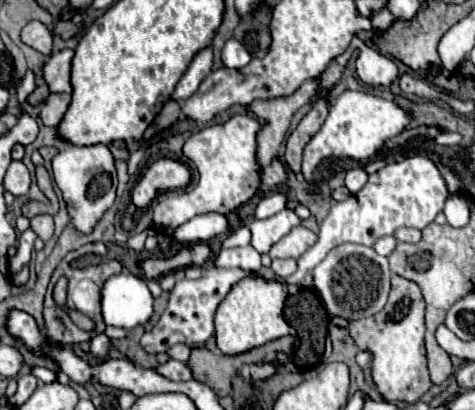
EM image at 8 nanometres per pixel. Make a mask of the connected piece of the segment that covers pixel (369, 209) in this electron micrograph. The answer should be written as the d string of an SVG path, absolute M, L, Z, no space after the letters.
M415 154L401 162L383 166L381 170L369 174L367 184L357 194L351 194L347 200L335 202L331 206L327 218L319 226L317 242L299 258L297 274L293 274L293 278L285 278L283 282L299 284L303 276L311 272L317 266L317 262L325 258L329 250L333 250L333 246L345 242L373 246L381 236L393 234L393 230L403 226L423 230L443 210L447 198L449 198L449 190L441 176L441 170L429 156Z

